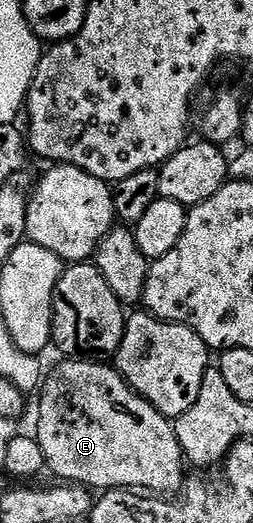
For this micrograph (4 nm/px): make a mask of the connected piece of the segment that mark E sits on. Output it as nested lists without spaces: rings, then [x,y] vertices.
[[[61,360],[50,374],[48,371],[39,387],[40,394],[35,437],[39,448],[43,448],[48,473],[97,492],[140,488],[157,496],[169,496],[182,489],[187,474],[181,471],[183,455],[173,422],[135,393],[112,365],[101,360]]]

